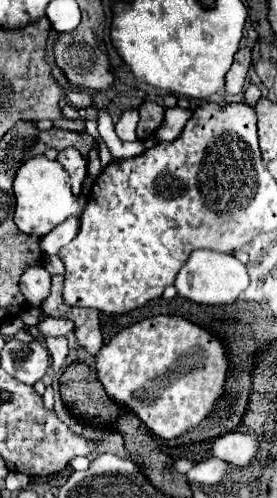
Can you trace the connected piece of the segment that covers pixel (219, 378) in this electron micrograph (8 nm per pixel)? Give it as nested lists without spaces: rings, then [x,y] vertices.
[[[159,314],[127,326],[95,354],[97,378],[109,398],[129,406],[163,440],[185,434],[213,412],[225,390],[227,368],[221,340],[177,314]]]

